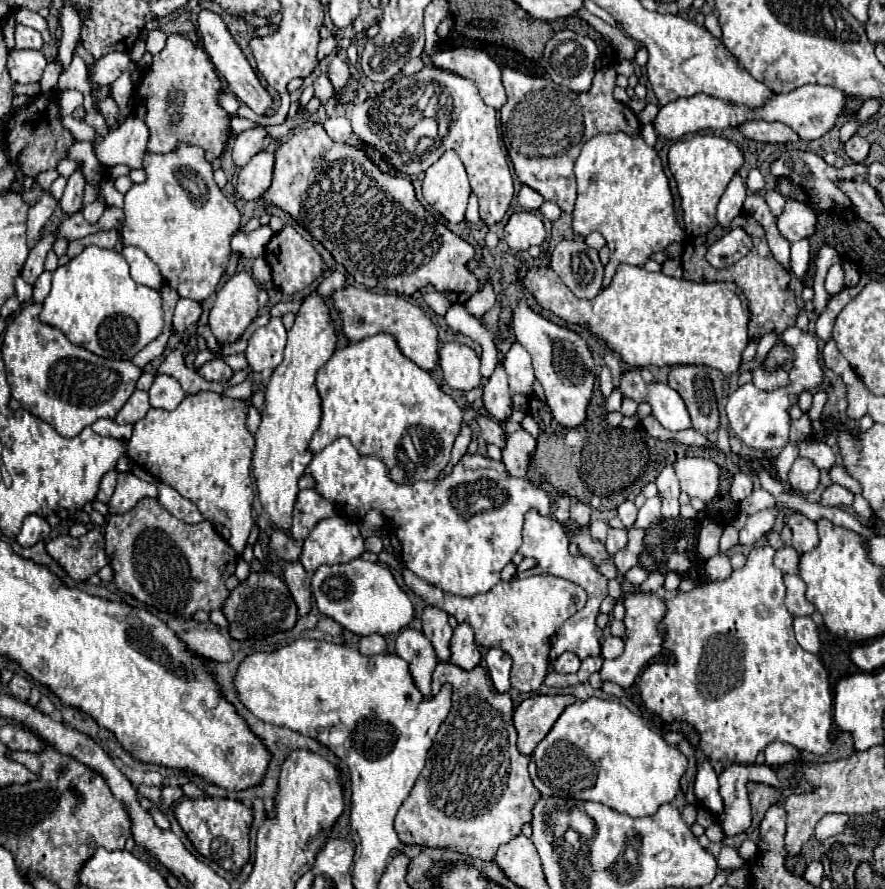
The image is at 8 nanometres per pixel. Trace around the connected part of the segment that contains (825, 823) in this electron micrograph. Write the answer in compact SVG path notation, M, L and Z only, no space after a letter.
M826 815L818 825L816 825L816 839L822 843L826 837L842 833L848 827L850 817L848 815Z

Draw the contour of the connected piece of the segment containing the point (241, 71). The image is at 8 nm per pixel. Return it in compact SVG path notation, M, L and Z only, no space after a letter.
M202 9L198 13L198 21L196 21L196 29L198 29L198 35L200 35L200 41L202 41L202 47L204 51L210 55L210 61L214 63L214 67L220 71L220 75L224 75L224 79L228 81L230 89L234 91L234 95L244 103L248 105L250 109L254 109L258 115L266 115L270 105L272 105L272 97L268 95L268 91L260 85L256 73L252 71L248 59L244 57L244 53L240 51L238 43L232 39L230 31L226 29L222 17L210 9Z

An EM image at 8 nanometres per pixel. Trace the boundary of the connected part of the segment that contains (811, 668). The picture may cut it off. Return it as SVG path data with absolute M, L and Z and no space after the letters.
M760 545L760 547L752 547L748 561L742 569L732 571L732 575L724 581L710 581L704 583L702 587L696 587L688 593L678 593L676 597L666 601L666 613L660 621L660 629L662 629L662 637L664 649L670 649L674 655L674 663L650 663L642 677L640 677L640 695L642 695L642 703L646 705L646 709L654 715L660 715L662 721L672 723L672 721L686 721L692 727L696 727L696 731L700 733L700 747L702 751L708 755L710 761L736 761L736 763L756 763L756 755L760 751L764 751L764 747L772 741L784 741L794 745L800 751L810 751L816 755L824 755L830 749L830 727L832 727L832 695L830 695L830 683L828 683L828 673L818 656L804 651L796 637L794 637L794 629L792 629L792 615L786 611L784 607L784 581L782 581L782 571L774 565L774 549L770 545Z

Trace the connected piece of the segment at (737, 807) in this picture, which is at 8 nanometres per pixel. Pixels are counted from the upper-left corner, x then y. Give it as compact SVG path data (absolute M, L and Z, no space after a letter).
M730 765L720 775L720 795L726 803L724 813L718 817L720 827L728 837L744 833L752 822L751 806L748 803L748 781L764 783L772 787L792 787L796 785L796 779L778 779L776 773L766 765Z

